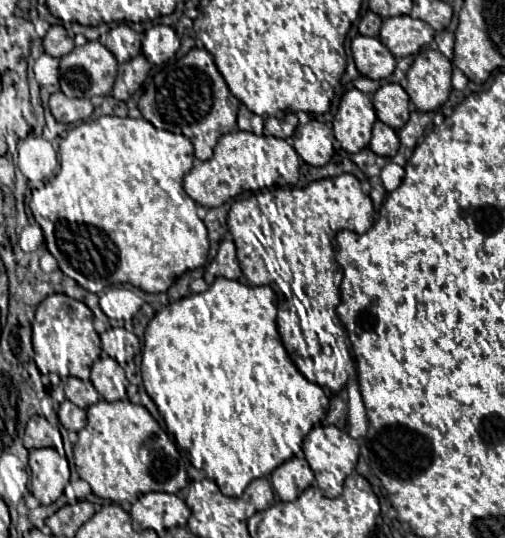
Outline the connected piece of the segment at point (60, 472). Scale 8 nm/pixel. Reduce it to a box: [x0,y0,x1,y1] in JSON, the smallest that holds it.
[29,448,70,504]

